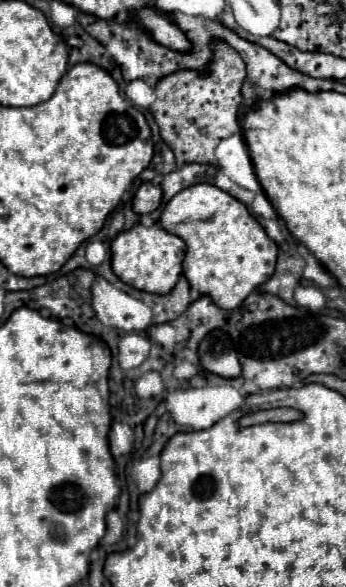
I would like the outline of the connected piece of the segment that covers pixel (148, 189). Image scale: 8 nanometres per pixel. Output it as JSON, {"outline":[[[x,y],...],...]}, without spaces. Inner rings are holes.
{"outline":[[[143,183],[133,197],[133,211],[139,215],[153,213],[161,205],[161,197],[163,197],[163,191],[159,185]]]}

